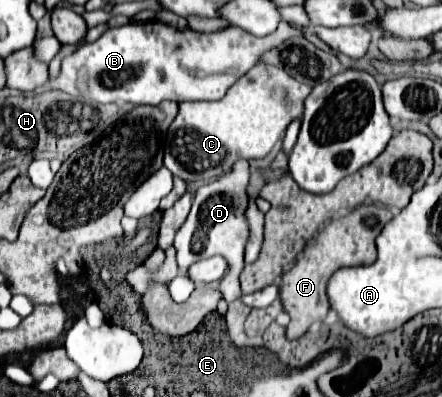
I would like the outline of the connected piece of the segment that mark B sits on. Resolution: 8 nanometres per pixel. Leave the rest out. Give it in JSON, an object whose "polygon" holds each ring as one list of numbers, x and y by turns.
{"polygon":[[148,20,144,24,124,24,118,28,108,28,96,42,86,42,80,50,72,56,64,58,62,72,58,78,50,80,50,86,56,90,64,90,72,96,86,96,100,104,108,102,130,102,130,104,160,104,162,100,220,100,226,90,254,64,260,62,260,56,270,48,290,40,302,38,302,30,294,28,290,22,280,22,272,34,266,36,252,36,242,28,228,26,218,32,196,32,192,28,172,28,160,20]]}

